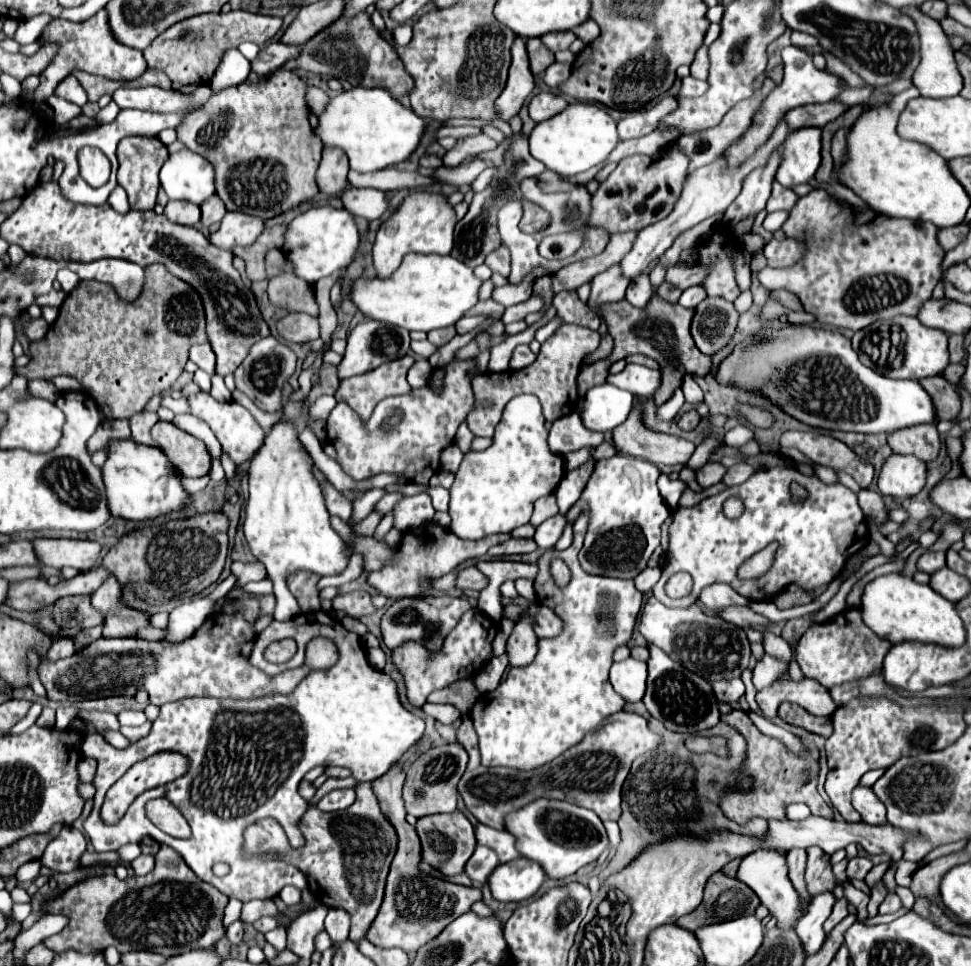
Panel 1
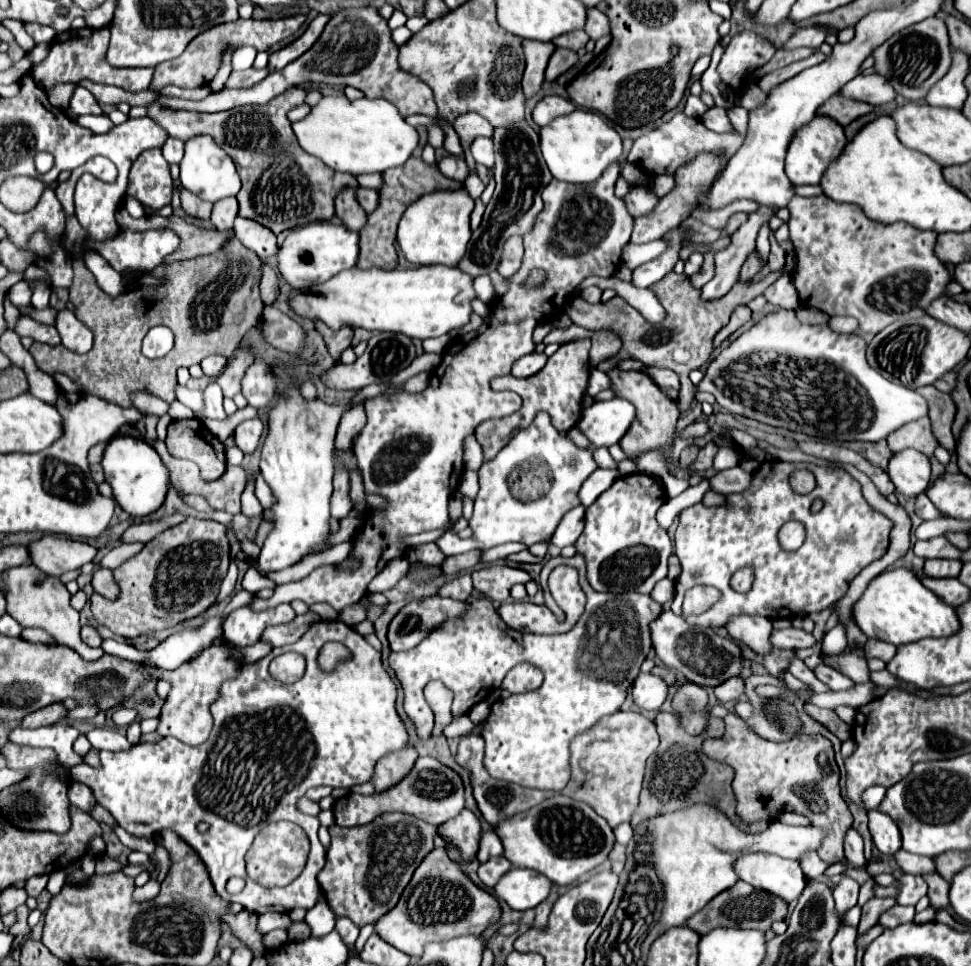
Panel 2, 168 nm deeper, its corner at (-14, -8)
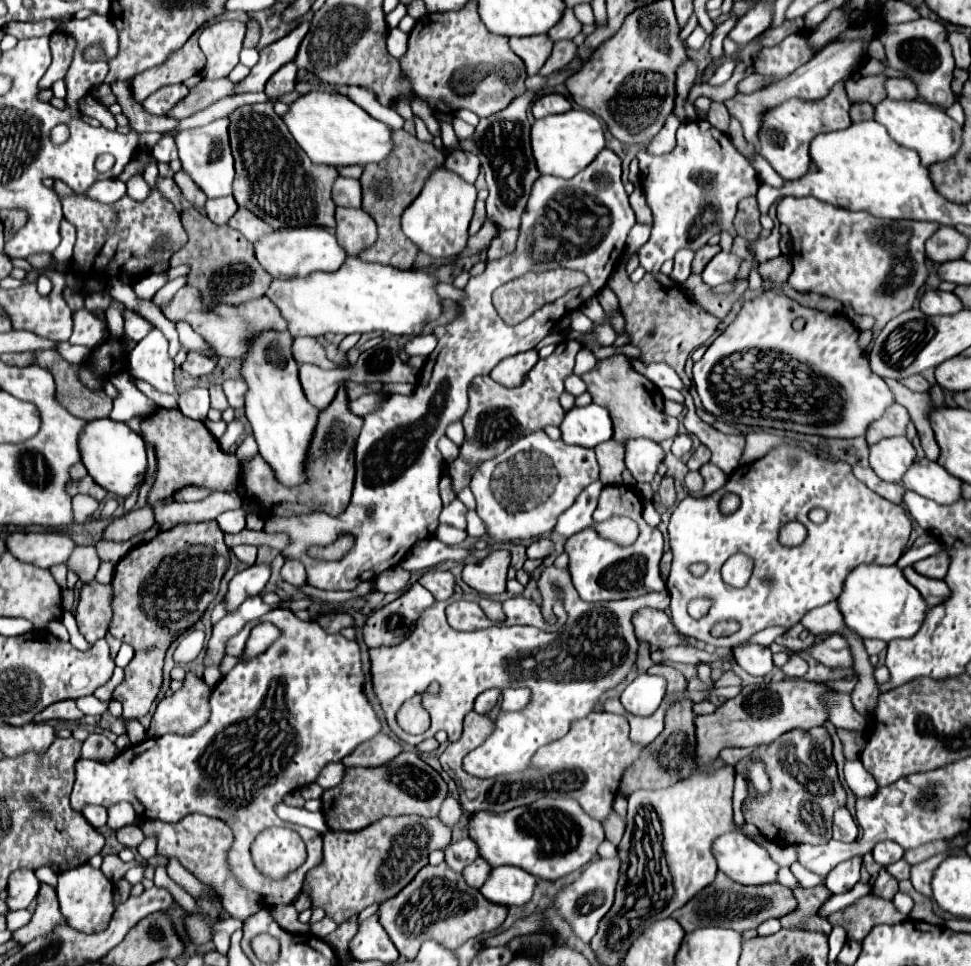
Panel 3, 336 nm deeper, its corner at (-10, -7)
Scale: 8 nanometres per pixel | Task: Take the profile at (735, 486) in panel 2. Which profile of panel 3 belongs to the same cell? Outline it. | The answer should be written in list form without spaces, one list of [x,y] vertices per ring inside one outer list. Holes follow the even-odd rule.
[[[688,472],[686,476],[686,488],[690,492],[700,492],[704,488],[704,478],[700,472]]]

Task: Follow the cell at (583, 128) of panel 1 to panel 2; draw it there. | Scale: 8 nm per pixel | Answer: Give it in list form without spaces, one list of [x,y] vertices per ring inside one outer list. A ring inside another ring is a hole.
[[[574,109],[540,129],[540,149],[554,179],[568,183],[592,183],[612,161],[620,159],[622,139],[600,113]]]

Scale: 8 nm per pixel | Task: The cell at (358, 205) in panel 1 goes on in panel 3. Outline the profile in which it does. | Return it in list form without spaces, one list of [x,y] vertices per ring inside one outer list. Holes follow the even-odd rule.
[[[338,178],[332,190],[336,206],[346,206],[346,208],[360,208],[362,206],[362,186],[354,178]]]

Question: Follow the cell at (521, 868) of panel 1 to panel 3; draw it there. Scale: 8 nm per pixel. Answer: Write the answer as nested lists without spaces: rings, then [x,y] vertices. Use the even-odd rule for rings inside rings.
[[[498,866],[488,876],[488,882],[480,888],[480,892],[496,904],[504,906],[524,906],[532,900],[536,878],[522,868],[516,866]]]

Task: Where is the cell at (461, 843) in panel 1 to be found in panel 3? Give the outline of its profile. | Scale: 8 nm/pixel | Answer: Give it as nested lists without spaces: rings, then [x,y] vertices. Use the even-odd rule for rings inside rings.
[[[448,796],[446,800],[444,800],[444,804],[442,804],[442,810],[440,810],[440,820],[442,820],[442,824],[446,824],[448,828],[454,828],[456,824],[458,824],[458,820],[460,820],[460,816],[462,816],[462,808],[460,808],[459,802],[456,802],[456,799],[452,796]]]

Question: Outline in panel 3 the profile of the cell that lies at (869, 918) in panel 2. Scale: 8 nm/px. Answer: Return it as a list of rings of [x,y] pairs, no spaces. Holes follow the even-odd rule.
[[[880,870],[874,886],[872,886],[872,894],[874,896],[880,896],[884,900],[892,900],[894,894],[898,892],[898,880],[892,878],[886,870]]]

